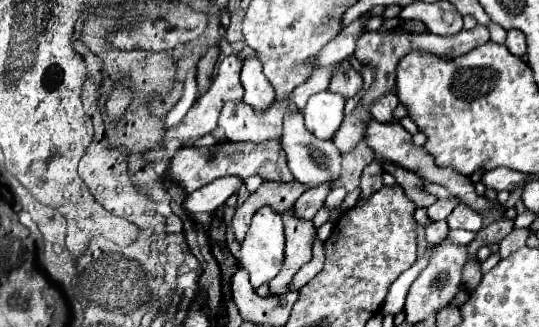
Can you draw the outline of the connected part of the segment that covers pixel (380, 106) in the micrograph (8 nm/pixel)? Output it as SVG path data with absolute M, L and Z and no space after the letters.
M386 94L386 96L382 96L380 100L374 102L374 106L372 106L370 112L374 114L374 120L390 124L390 122L394 122L394 110L396 110L396 106L398 106L398 96L396 94Z

